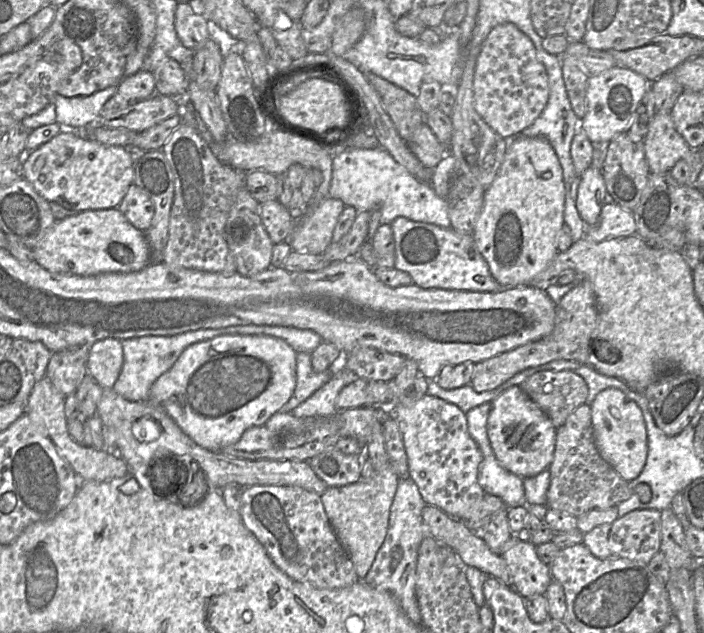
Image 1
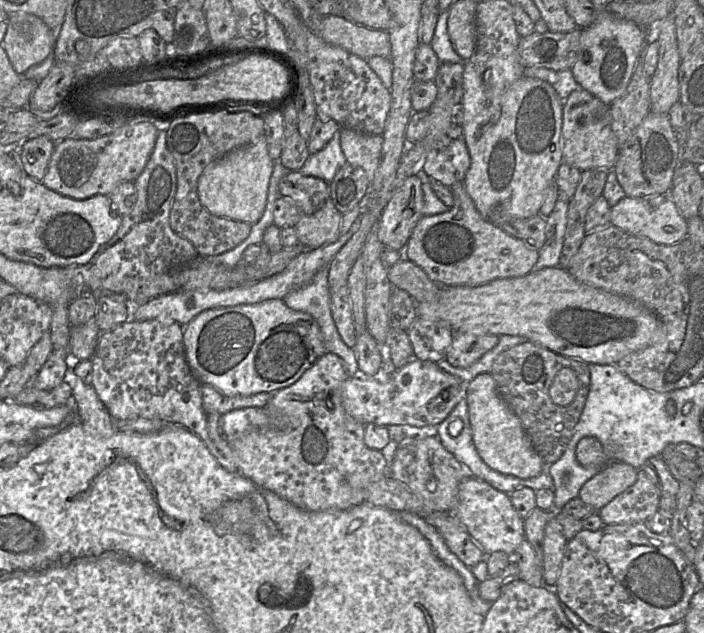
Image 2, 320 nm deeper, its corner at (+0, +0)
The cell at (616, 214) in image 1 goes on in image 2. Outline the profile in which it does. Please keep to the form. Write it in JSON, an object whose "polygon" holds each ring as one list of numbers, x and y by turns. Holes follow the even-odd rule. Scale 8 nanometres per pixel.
{"polygon":[[669,194,643,198,626,196,611,208,611,225,622,231,662,245,673,245,687,238,688,220,679,212]]}

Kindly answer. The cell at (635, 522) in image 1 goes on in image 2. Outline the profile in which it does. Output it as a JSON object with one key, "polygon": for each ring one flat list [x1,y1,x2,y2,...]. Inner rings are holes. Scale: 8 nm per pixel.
{"polygon":[[638,470,636,482,598,511,604,525,646,523,659,510,661,494]]}

